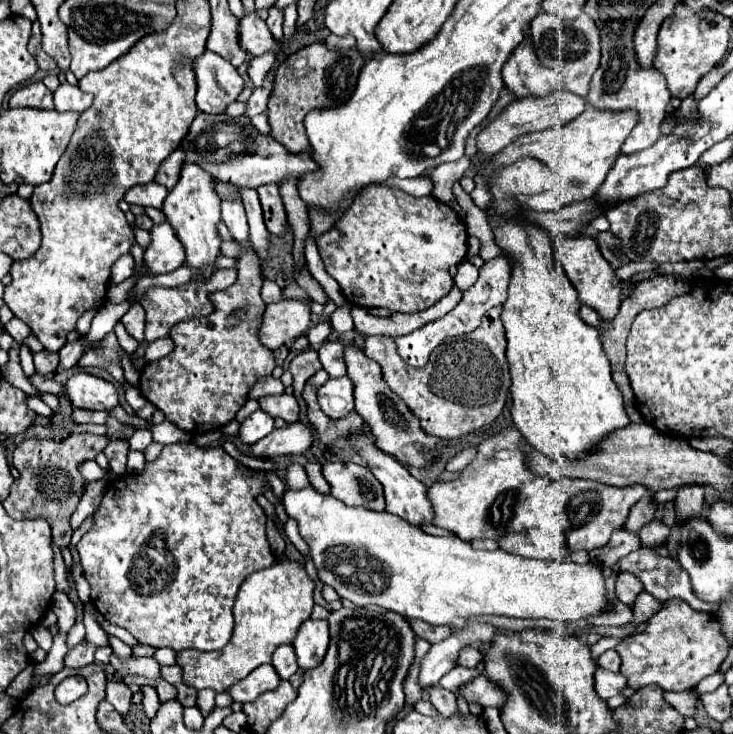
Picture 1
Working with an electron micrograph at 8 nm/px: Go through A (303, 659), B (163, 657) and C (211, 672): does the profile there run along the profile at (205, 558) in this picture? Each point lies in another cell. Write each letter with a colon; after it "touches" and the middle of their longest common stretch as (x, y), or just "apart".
A: apart
B: touches (168, 647)
C: touches (232, 614)

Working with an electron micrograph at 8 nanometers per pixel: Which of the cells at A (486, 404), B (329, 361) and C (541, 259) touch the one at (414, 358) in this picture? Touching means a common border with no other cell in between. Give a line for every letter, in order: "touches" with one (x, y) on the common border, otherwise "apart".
A: touches (440, 344)
B: apart
C: touches (510, 274)

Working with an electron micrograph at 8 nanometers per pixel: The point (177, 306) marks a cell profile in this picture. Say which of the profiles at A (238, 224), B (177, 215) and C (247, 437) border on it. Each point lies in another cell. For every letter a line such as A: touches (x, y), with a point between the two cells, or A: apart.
A: apart
B: touches (205, 279)
C: apart

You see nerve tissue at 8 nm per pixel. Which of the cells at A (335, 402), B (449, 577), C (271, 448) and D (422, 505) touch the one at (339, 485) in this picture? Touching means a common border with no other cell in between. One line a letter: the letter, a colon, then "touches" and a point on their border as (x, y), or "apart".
A: apart
B: touches (355, 506)
C: apart
D: touches (379, 482)

